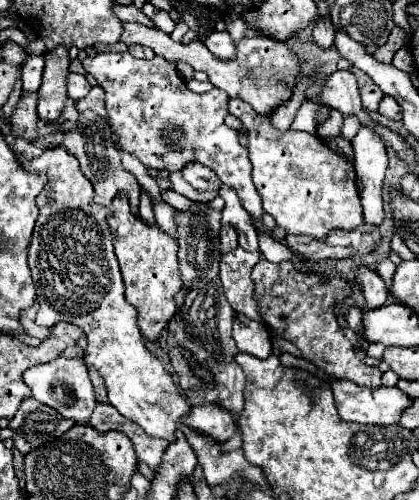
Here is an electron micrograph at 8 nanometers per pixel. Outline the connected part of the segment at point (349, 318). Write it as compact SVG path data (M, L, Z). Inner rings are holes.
M358 306L348 307L347 314L344 316L347 326L351 328L358 337L362 337L363 334L359 331L359 324L361 322L363 311Z

